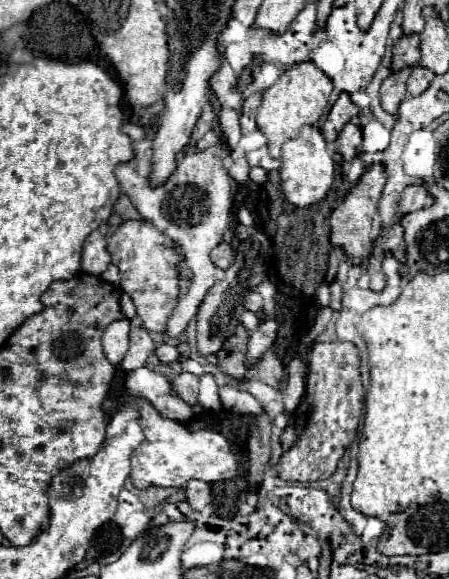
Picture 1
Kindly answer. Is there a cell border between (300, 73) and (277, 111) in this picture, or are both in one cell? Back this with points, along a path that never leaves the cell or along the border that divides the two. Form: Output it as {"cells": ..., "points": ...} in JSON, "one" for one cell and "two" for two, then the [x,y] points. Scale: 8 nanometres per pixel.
{"cells":"one","points":[[288,94]]}

